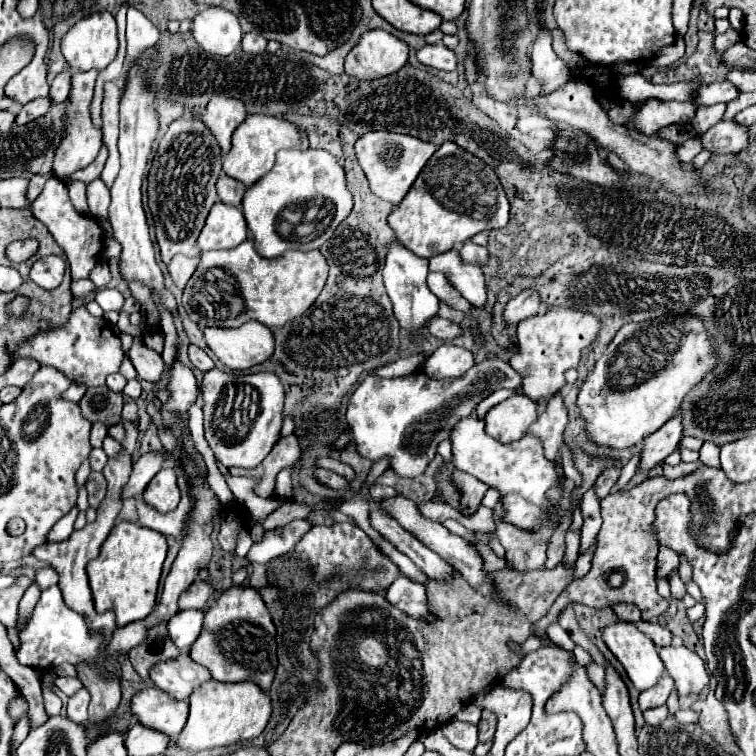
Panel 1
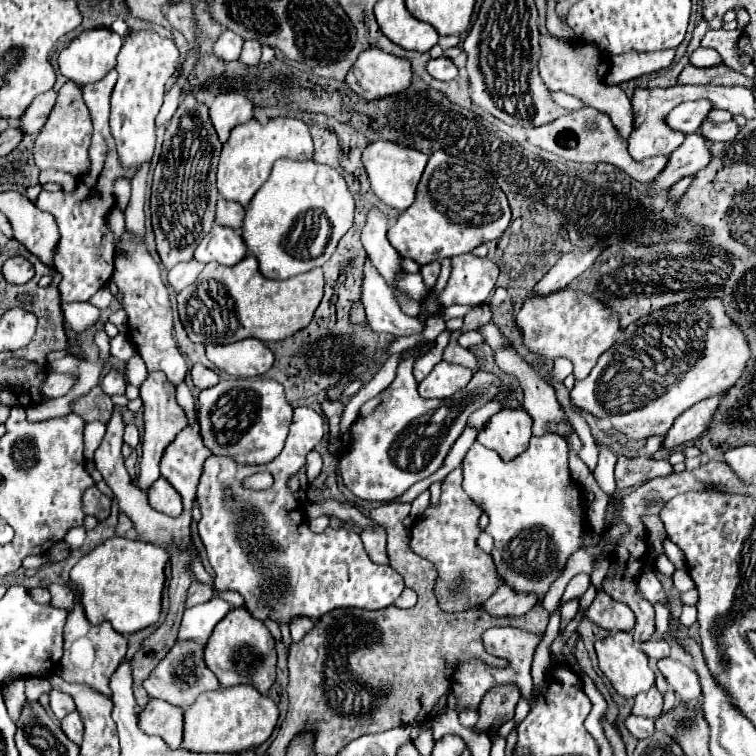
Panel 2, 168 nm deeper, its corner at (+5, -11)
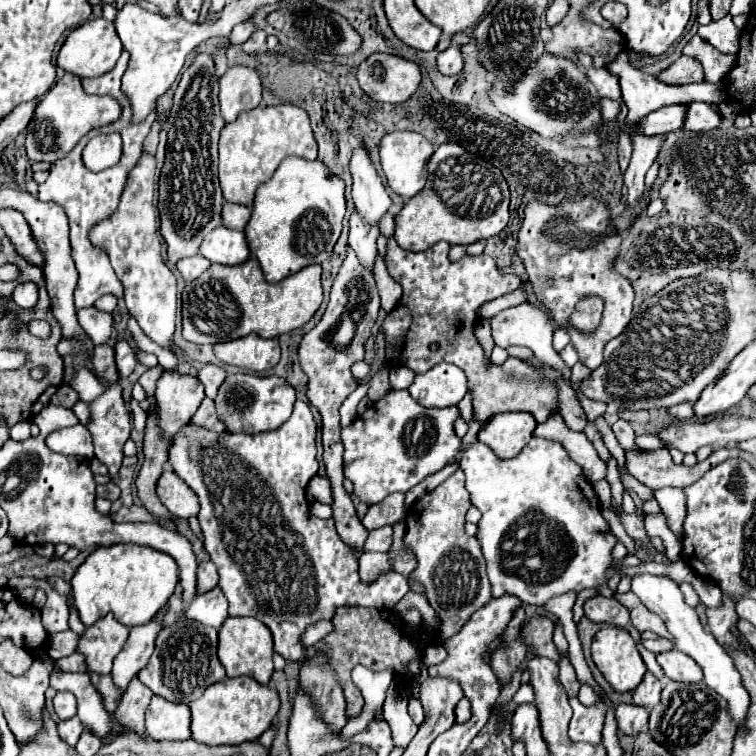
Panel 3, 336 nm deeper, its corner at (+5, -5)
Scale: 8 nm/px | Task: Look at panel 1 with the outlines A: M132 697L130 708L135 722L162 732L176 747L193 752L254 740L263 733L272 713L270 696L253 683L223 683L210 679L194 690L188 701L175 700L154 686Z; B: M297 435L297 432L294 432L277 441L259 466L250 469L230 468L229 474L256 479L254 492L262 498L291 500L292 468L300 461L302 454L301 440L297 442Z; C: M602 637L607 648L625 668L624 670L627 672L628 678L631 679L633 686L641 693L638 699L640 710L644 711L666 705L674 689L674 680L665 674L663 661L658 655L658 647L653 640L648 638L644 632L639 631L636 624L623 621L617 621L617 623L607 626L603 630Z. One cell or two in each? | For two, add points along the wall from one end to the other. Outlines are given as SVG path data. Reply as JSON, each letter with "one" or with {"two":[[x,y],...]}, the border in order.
{"A":{"two":[[188,701],[186,722],[173,742]]},"B":{"two":[[292,467],[287,466],[277,476],[273,489],[274,496]]},"C":{"two":[[664,673],[653,685],[640,692]]}}

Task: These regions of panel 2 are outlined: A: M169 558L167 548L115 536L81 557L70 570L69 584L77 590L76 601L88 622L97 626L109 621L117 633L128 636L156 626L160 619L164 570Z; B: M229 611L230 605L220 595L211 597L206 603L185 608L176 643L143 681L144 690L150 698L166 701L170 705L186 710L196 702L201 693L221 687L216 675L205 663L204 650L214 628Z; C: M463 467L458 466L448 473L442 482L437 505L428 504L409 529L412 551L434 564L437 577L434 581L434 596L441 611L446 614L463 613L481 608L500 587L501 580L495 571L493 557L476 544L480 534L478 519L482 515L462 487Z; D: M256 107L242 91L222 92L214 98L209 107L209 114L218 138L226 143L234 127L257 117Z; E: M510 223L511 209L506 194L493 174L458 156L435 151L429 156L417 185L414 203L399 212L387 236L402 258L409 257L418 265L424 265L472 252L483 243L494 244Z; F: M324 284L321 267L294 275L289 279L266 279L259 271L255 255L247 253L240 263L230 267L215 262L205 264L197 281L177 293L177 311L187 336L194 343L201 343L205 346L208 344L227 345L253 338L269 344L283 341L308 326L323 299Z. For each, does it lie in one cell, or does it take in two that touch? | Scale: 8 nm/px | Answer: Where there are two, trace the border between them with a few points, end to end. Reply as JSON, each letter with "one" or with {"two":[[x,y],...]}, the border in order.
{"A":"one","B":{"two":[[177,640],[196,639],[204,644]]},"C":"one","D":"one","E":"one","F":"one"}

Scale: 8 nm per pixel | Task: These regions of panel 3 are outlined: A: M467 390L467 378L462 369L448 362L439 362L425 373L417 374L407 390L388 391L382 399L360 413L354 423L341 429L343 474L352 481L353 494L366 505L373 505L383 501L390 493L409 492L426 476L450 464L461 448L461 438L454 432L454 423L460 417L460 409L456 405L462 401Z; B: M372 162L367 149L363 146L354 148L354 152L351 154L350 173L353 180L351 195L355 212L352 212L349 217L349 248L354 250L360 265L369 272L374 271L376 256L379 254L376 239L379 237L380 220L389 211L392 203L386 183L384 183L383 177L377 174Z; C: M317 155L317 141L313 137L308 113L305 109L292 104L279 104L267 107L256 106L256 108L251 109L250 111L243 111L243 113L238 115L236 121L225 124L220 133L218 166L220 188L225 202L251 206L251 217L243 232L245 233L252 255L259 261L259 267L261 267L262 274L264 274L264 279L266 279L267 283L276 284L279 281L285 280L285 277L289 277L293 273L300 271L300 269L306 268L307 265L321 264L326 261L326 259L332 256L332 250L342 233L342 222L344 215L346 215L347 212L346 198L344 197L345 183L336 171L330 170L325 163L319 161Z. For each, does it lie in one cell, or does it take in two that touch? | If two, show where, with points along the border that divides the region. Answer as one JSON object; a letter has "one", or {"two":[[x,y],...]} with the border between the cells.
{"A":{"two":[[407,389],[415,400],[426,407],[455,405]]},"B":{"two":[[355,212],[369,225],[378,226]]},"C":{"two":[[316,157],[308,160],[286,156],[269,178],[256,188],[251,206]]}}

